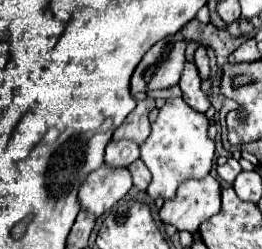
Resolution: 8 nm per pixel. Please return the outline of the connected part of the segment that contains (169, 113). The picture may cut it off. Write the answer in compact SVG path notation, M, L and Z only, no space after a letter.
M168 99L160 109L158 119L152 123L150 137L140 145L142 161L152 173L152 183L148 185L148 195L152 199L164 197L172 199L176 189L186 179L202 179L210 173L214 161L214 141L206 135L208 119L186 105L184 99Z

